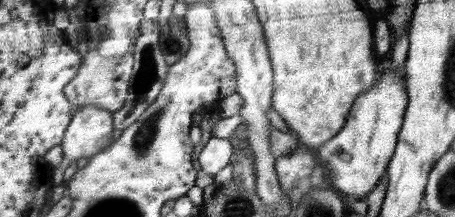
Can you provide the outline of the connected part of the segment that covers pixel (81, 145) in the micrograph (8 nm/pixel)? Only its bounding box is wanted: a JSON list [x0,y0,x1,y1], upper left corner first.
[53,105,112,185]

